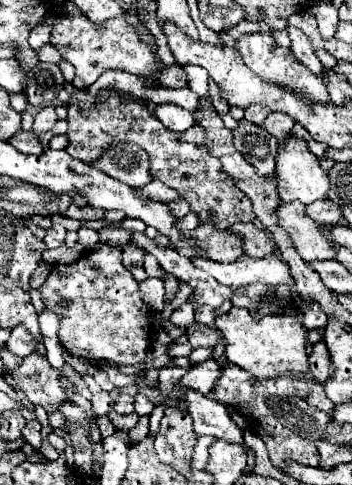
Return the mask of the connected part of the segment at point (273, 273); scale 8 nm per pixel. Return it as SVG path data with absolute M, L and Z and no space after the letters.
M244 254L244 258L238 258L236 262L230 262L230 264L196 258L194 266L208 272L220 284L230 286L230 288L248 286L252 282L294 284L290 266L286 266L286 262L282 262L282 258L278 254L268 254L264 258L250 258L248 254Z

